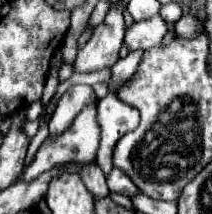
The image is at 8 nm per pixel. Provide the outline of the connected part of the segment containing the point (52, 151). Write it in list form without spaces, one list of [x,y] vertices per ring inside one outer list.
[[[94,105],[82,109],[72,125],[60,137],[48,137],[34,159],[24,169],[24,181],[36,179],[40,173],[64,161],[92,161],[98,151],[98,123],[94,121]]]

